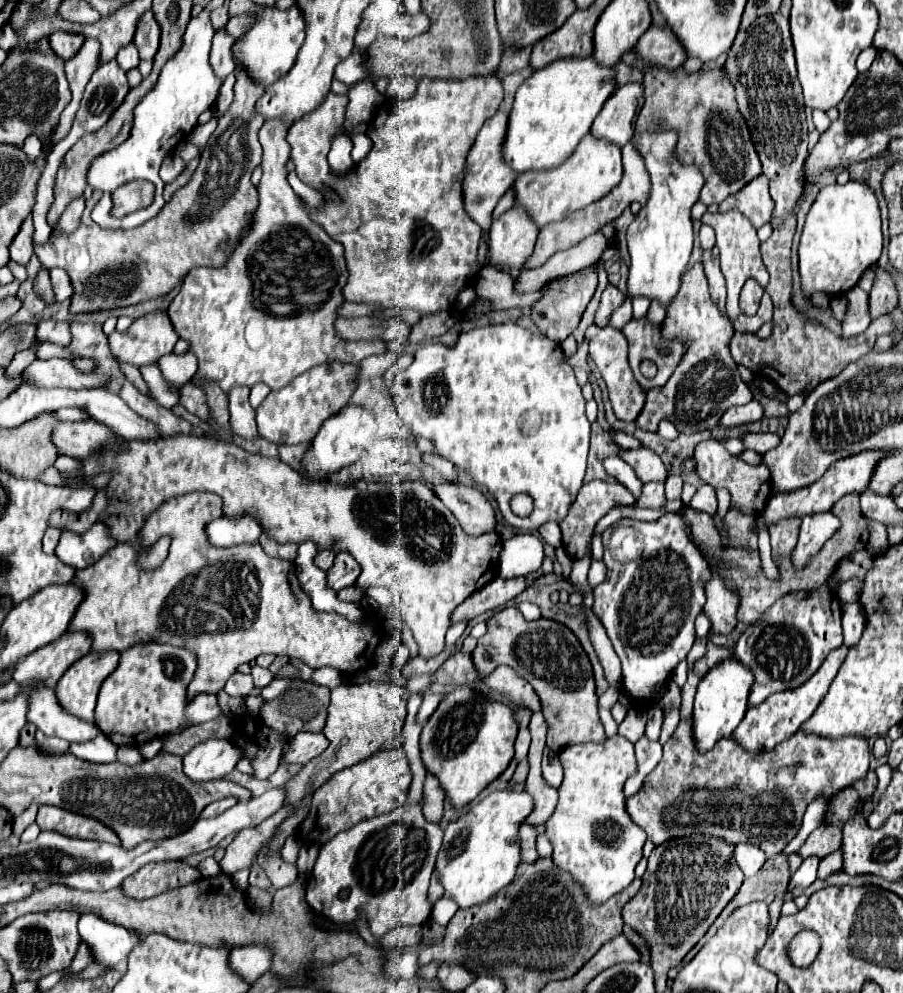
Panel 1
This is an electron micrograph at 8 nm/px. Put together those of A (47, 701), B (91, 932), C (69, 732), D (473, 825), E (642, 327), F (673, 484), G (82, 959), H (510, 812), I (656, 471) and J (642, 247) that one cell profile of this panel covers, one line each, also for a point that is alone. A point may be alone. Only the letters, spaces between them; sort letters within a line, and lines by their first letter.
A C
B
D H
E
F
G
I
J

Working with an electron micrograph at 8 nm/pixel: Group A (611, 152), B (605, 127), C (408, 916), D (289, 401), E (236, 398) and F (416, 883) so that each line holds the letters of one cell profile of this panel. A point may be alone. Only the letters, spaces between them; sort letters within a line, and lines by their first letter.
A
B
C F
D
E

